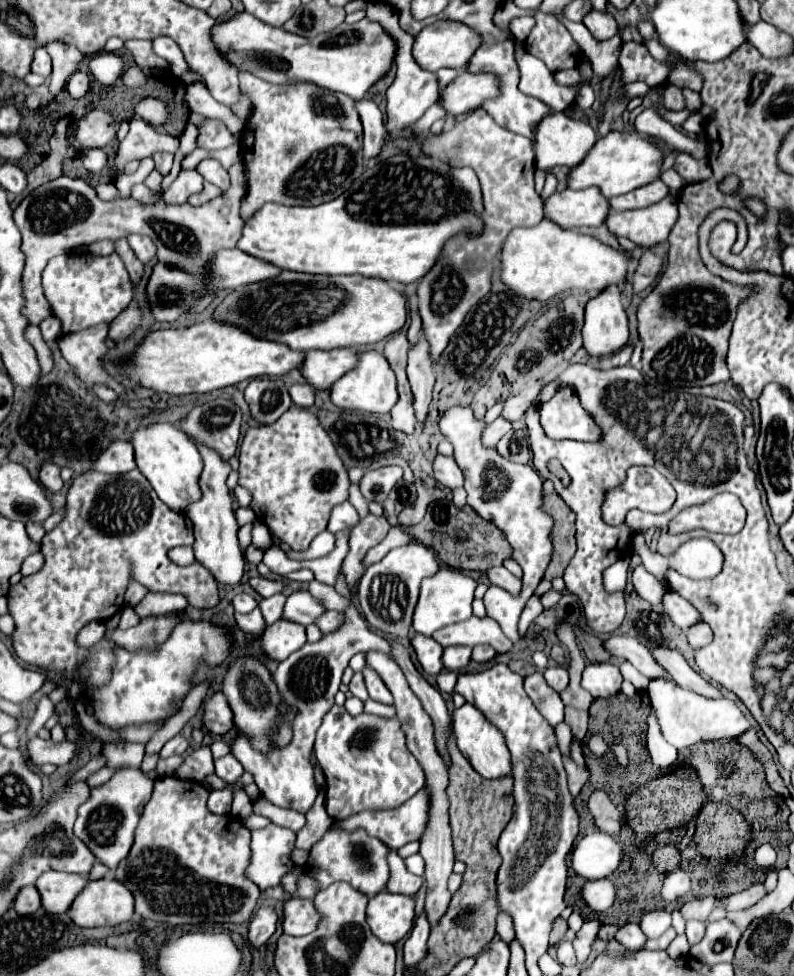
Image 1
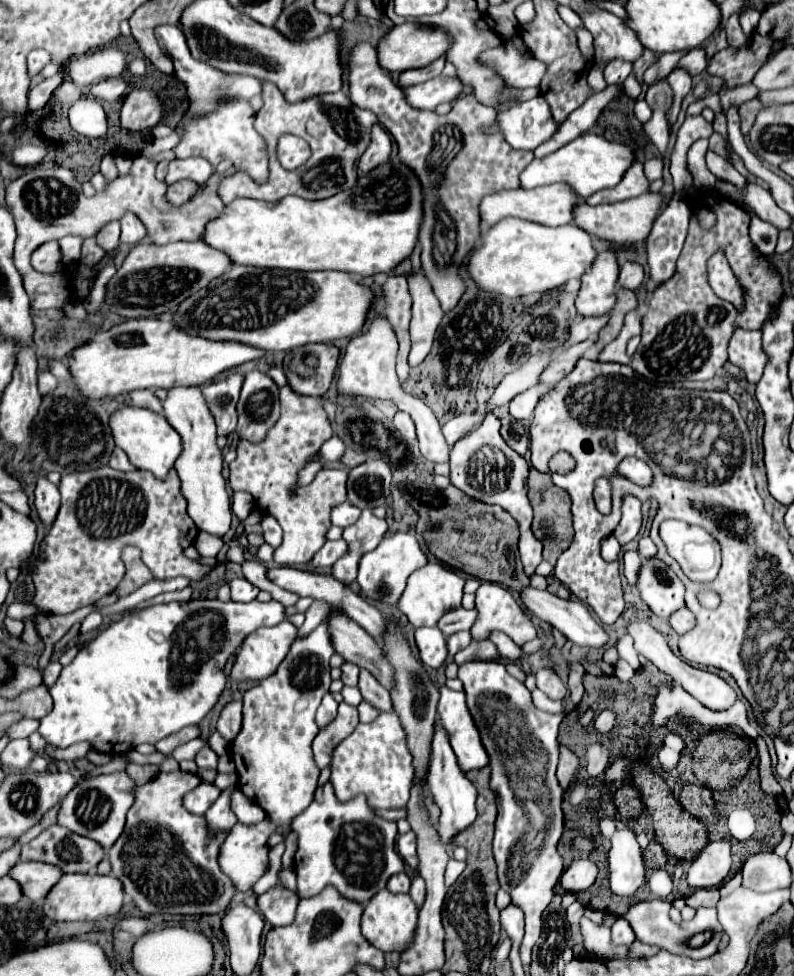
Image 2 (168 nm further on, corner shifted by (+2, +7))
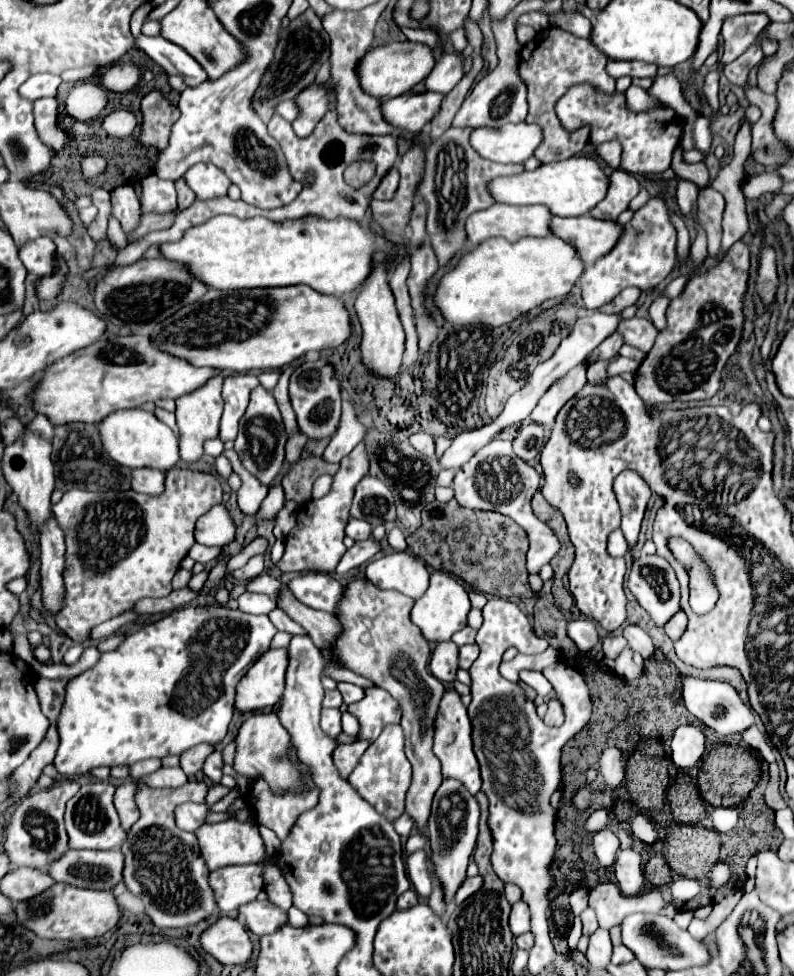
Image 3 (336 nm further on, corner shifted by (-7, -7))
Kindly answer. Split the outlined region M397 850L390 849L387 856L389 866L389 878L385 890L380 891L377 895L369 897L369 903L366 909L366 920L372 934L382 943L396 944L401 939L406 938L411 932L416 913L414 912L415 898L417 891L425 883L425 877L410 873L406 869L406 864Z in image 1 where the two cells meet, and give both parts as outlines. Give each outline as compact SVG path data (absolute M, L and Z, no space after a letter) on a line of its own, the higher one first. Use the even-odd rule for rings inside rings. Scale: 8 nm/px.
M390 849L387 856L389 878L385 890L390 893L414 896L425 883L425 877L410 873L397 850Z
M387 890L369 897L366 920L372 934L382 943L396 944L406 938L415 923L414 899Z

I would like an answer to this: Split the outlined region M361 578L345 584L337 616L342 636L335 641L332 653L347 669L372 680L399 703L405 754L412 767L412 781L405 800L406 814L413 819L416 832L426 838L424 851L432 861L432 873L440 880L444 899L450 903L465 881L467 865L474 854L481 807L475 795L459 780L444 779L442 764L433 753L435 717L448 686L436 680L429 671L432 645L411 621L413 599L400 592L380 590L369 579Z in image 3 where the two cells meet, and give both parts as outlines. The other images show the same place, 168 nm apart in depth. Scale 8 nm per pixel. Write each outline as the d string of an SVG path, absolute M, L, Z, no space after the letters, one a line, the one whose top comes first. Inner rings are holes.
M361 578L362 580L345 584L345 593L339 603L337 616L342 626L342 636L335 641L332 653L347 669L372 680L374 685L387 690L399 703L405 754L412 767L412 781L405 800L406 814L413 819L416 832L426 838L424 851L430 857L432 851L428 817L431 817L435 792L444 779L442 764L433 753L435 717L448 686L436 680L429 671L432 645L411 621L413 599L400 592L380 590L369 579Z
M443 779L433 797L431 817L428 817L433 874L440 880L444 899L450 903L461 883L465 881L468 864L478 840L481 807L475 795L456 779Z

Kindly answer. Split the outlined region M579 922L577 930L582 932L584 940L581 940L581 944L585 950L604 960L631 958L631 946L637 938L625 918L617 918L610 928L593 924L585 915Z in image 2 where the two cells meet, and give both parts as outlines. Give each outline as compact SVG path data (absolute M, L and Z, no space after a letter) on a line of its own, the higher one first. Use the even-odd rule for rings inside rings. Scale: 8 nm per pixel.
M582 915L577 930L582 932L581 944L585 950L592 951L595 956L604 960L631 958L631 945L613 946L611 945L611 929L609 927L593 924L585 915Z
M619 917L611 924L611 945L613 946L628 946L637 940L634 931L625 918Z

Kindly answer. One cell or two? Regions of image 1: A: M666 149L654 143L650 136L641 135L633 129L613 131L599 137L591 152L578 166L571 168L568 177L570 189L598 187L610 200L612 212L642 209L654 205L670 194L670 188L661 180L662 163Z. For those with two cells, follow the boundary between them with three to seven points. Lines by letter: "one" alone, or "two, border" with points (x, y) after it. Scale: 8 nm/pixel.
A: two, border (659, 180), (653, 180), (650, 183), (639, 186), (629, 192), (612, 196), (609, 199)

